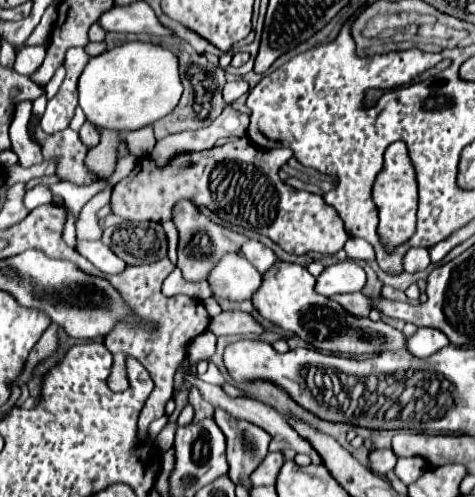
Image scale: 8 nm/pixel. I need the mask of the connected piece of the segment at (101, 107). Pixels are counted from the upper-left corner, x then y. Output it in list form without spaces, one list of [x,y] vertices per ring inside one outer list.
[[[127,42],[91,58],[79,78],[79,106],[95,126],[119,132],[139,130],[167,116],[179,102],[183,86],[175,56],[149,42]]]

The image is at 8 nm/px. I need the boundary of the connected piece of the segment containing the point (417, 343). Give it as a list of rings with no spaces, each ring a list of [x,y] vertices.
[[[419,328],[413,336],[405,340],[407,350],[417,358],[429,358],[447,344],[447,336],[435,328]]]

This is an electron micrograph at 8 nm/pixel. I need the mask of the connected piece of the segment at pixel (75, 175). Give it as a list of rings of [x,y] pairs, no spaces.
[[[37,126],[37,142],[43,148],[43,156],[45,160],[49,158],[59,158],[59,166],[57,166],[57,176],[63,180],[69,180],[73,184],[93,184],[93,176],[91,172],[87,172],[83,160],[87,154],[87,146],[79,140],[79,134],[73,132],[71,128],[67,128],[65,132],[47,136],[39,130]]]

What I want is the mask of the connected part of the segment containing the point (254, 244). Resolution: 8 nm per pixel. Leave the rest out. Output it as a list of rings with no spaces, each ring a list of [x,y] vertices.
[[[247,240],[247,242],[239,248],[239,254],[241,254],[243,258],[247,258],[261,274],[263,274],[263,270],[269,270],[269,268],[275,264],[275,260],[277,260],[275,252],[269,250],[269,248],[265,248],[259,240]]]

